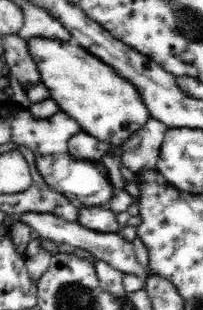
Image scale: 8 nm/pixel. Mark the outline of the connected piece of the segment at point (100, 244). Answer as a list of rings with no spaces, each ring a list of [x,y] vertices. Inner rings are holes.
[[[28,212],[28,214],[22,214],[19,217],[22,221],[26,221],[33,230],[38,231],[40,237],[44,237],[50,242],[56,244],[66,243],[72,246],[78,246],[88,252],[94,257],[98,257],[100,260],[110,264],[115,269],[120,270],[125,274],[135,274],[140,278],[146,278],[149,275],[148,265],[143,266],[138,259],[136,259],[136,248],[134,242],[123,238],[120,234],[112,232],[96,232],[82,226],[78,221],[68,222],[63,218],[58,218],[55,214],[42,214],[38,212]]]

